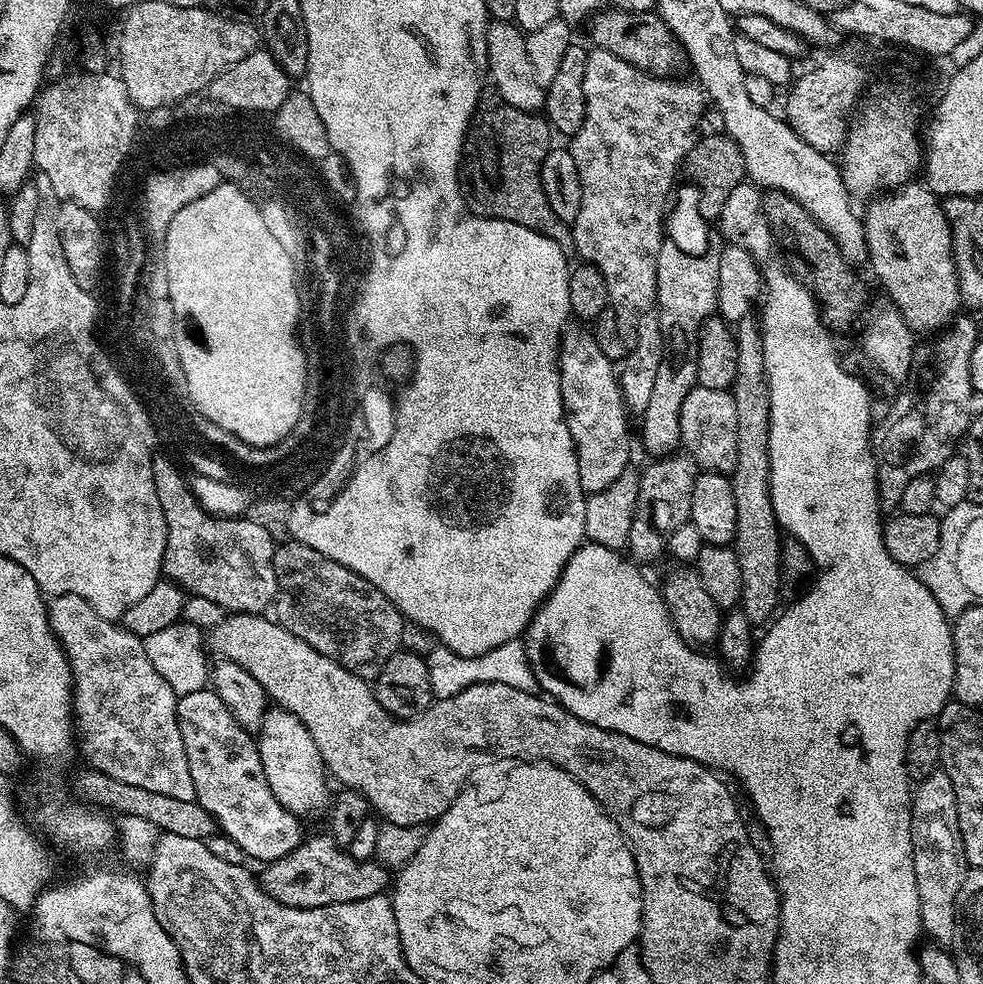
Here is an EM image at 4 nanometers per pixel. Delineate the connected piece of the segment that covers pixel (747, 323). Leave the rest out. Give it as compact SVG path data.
M749 318L741 320L735 325L736 345L738 346L738 374L734 374L734 382L731 386L731 394L734 398L734 410L738 413L738 446L736 447L736 468L730 473L730 479L734 486L734 507L738 509L738 526L736 527L736 539L734 547L740 565L742 566L742 594L739 607L751 620L753 625L771 621L777 615L776 603L782 600L780 594L780 542L782 529L776 523L776 514L770 490L768 489L768 471L770 470L770 458L768 457L768 379L764 373L764 341L761 329L757 321Z

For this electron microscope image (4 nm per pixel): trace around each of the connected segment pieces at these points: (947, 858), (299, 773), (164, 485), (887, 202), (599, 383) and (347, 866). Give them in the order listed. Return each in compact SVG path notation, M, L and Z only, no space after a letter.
M937 770L927 776L926 779L919 781L912 792L912 857L914 858L914 878L918 882L918 902L920 903L920 927L925 933L933 936L931 938L937 945L948 946L952 939L958 936L958 917L956 915L956 899L958 890L962 886L962 878L966 871L966 861L964 858L964 847L962 846L962 834L958 826L958 806L954 798L954 786L950 786L950 778L943 770Z
M269 707L268 713L264 716L264 721L260 723L258 729L258 747L262 758L262 770L266 774L266 782L286 806L301 818L307 818L311 812L316 812L325 807L330 800L330 776L322 762L322 754L318 746L314 746L314 738L310 738L310 730L294 718L294 714L287 712L285 708Z
M167 455L152 457L154 470L154 490L158 490L158 502L166 518L166 554L164 555L163 575L174 584L179 584L185 593L202 598L210 598L225 613L250 612L260 614L264 607L276 599L276 575L272 565L274 542L262 526L254 526L246 518L225 518L208 512L205 505L196 501L194 493L188 489L186 481L180 477L181 469Z
M909 182L901 185L899 188L893 189L892 194L877 197L871 201L872 204L868 208L868 213L862 216L862 231L865 238L865 246L867 248L866 260L872 263L873 272L880 278L880 284L889 292L891 303L895 304L896 309L902 314L902 318L906 322L906 326L910 326L913 333L921 334L920 332L928 332L924 334L936 334L948 327L952 323L954 317L961 311L960 303L960 287L958 286L958 278L956 277L956 263L952 257L952 231L948 225L948 219L944 213L944 205L941 197L935 196L929 190L927 183Z
M591 331L570 332L566 336L567 343L568 340L572 344L580 343L576 348L577 354L589 356L585 360L579 360L574 349L565 347L561 351L560 385L562 386L562 406L564 407L566 426L570 430L570 438L574 438L574 450L578 458L578 478L582 482L584 493L591 494L604 490L630 468L628 459L632 456L634 436L633 433L632 436L628 433L630 414L624 406L624 399L620 393L620 378L617 365L610 358L606 358L606 354L594 350L596 348L596 339L592 336Z
M309 835L298 847L290 850L290 854L277 860L269 860L263 865L262 887L266 894L270 894L270 898L282 902L282 906L291 908L321 908L331 904L358 902L362 898L379 896L389 887L390 872L383 864L375 859L355 860L341 845L332 841L331 835L323 835Z

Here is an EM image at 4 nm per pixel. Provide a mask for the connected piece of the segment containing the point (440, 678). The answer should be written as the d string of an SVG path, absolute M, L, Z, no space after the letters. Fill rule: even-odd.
M523 639L502 642L502 646L494 646L494 650L486 650L486 654L477 656L454 654L454 650L437 646L434 650L430 650L426 659L430 670L430 690L436 700L450 698L475 684L490 682L502 682L502 686L514 686L514 690L523 692L531 692L537 687L532 670L528 667Z

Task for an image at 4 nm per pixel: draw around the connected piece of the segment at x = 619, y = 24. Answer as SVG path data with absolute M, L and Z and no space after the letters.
M612 6L595 13L588 26L588 32L596 43L593 45L599 51L614 54L622 58L622 62L630 62L630 66L640 68L643 72L668 78L673 74L683 73L680 71L686 68L684 45L677 40L666 26L664 19L655 11L622 12L619 8Z

